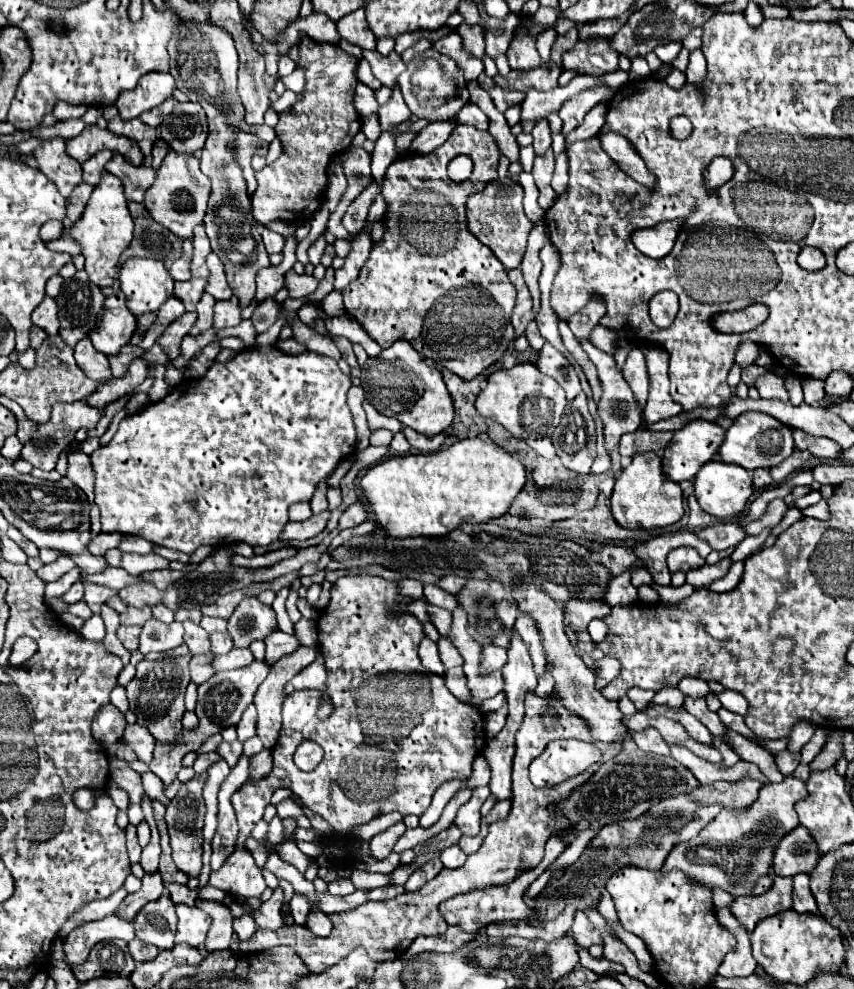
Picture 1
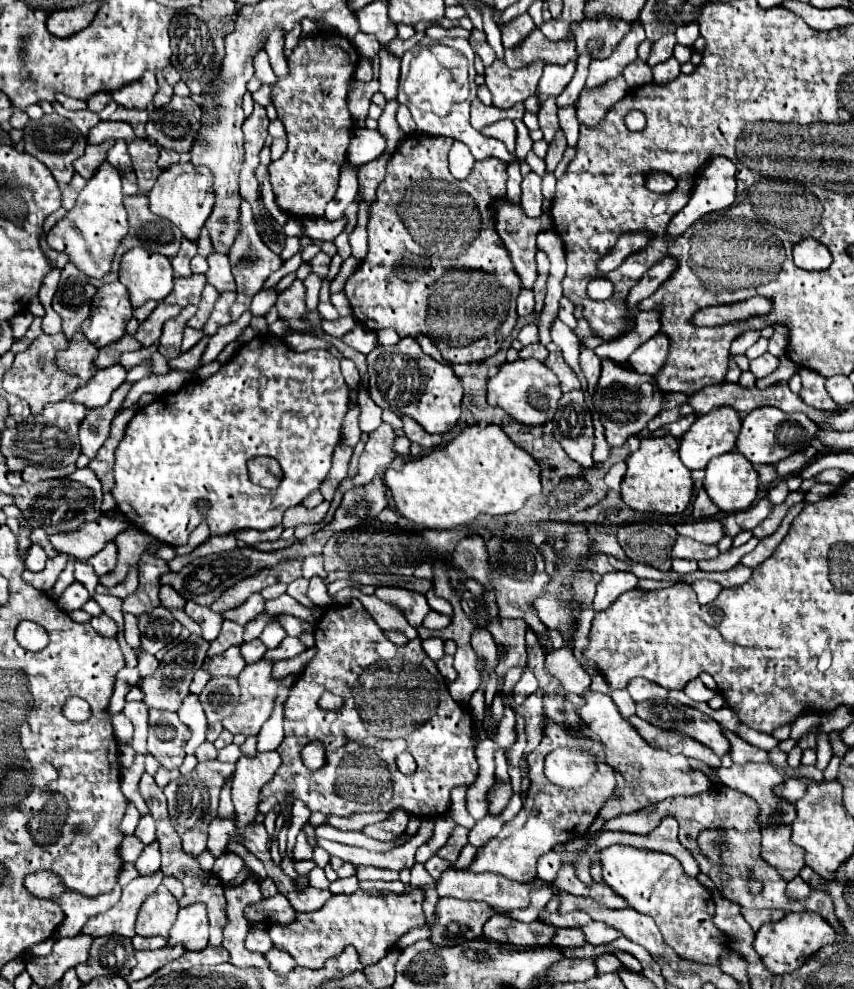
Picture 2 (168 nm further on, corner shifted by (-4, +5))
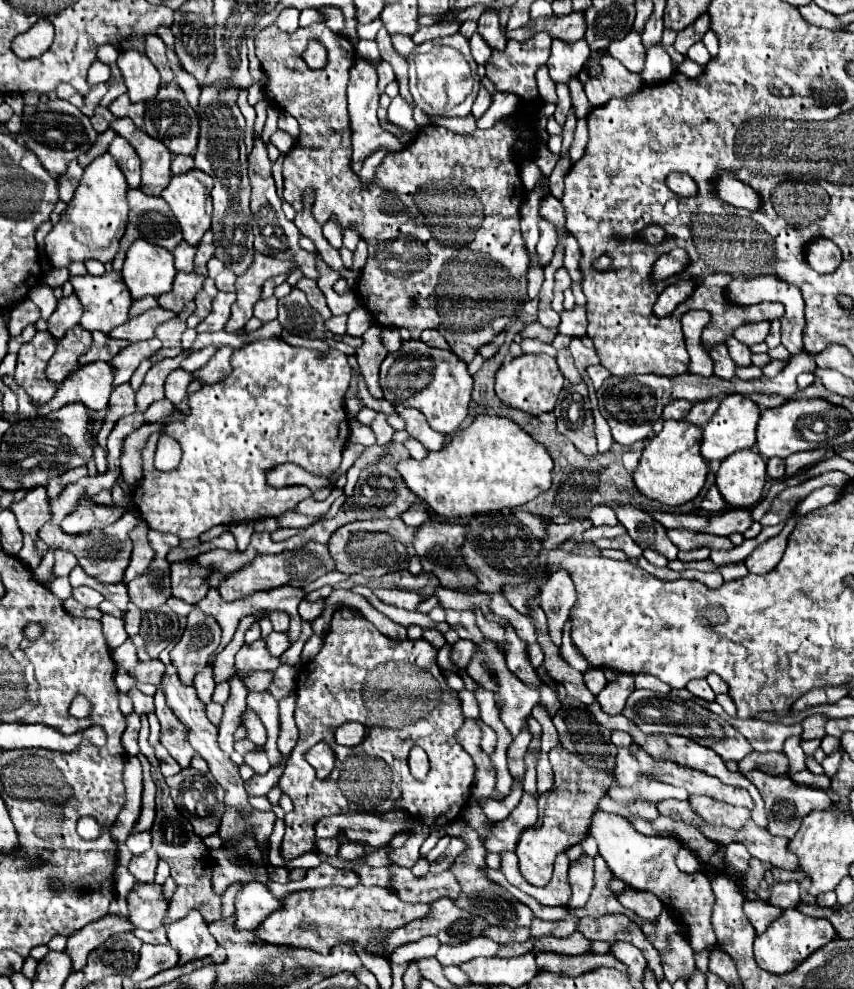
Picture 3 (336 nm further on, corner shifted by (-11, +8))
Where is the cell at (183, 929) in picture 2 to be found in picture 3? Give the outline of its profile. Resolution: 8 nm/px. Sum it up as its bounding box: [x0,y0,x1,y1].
[168,909,218,965]

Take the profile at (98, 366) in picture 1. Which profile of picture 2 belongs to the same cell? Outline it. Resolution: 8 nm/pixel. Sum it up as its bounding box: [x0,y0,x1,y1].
[57,332,97,382]

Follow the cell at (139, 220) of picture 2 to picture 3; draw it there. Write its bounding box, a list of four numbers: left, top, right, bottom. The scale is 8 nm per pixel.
[112,189,182,271]

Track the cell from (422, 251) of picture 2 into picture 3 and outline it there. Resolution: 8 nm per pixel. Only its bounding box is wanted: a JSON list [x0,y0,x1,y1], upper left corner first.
[254,23,552,363]

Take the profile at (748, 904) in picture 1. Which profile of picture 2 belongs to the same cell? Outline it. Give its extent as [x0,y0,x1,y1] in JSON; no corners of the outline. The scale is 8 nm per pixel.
[741,908,785,930]

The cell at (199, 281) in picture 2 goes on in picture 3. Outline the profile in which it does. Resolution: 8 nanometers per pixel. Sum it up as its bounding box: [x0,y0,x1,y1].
[158,273,204,313]

